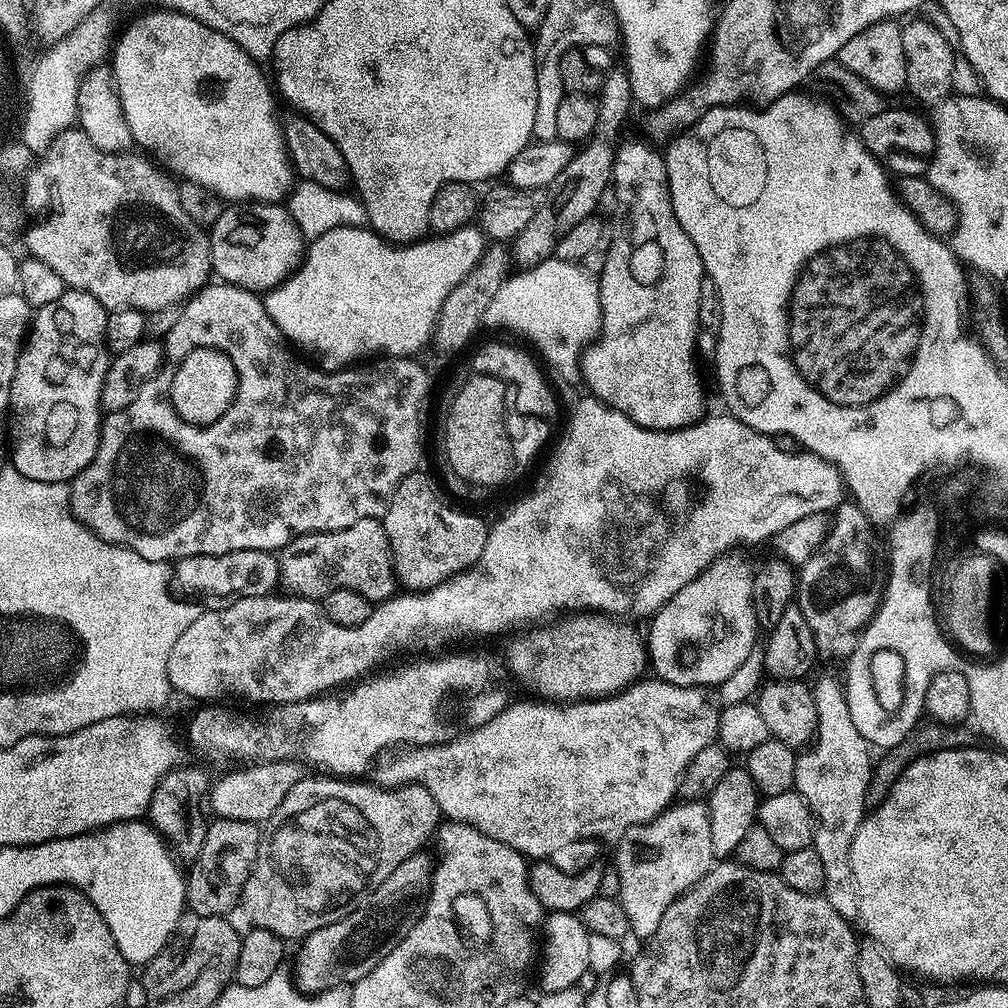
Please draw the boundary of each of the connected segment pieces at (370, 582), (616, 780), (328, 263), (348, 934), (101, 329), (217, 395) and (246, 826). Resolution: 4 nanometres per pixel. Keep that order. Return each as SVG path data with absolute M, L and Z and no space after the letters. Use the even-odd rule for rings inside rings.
M363 520L346 530L333 532L311 532L290 541L279 549L279 570L283 587L289 593L305 596L307 600L323 601L326 594L334 594L334 590L354 590L362 594L362 598L373 602L391 600L398 592L396 565L392 563L392 547L388 544L386 530L380 520Z
M659 678L641 679L635 684L629 684L621 692L614 692L610 696L577 700L575 702L541 702L536 700L520 700L509 703L508 707L500 711L490 722L480 728L474 728L456 737L450 744L440 744L430 748L411 749L394 761L388 768L389 785L397 784L424 784L426 790L440 807L441 813L448 820L457 820L463 824L473 824L482 834L495 840L501 840L506 846L521 852L532 862L544 862L555 852L576 844L579 840L592 840L597 836L600 840L619 841L626 830L639 824L648 824L651 820L662 815L664 809L677 799L680 790L680 780L684 771L694 762L694 754L702 750L707 744L717 739L720 730L720 708L717 701L708 697L707 687L692 687L690 685L672 685Z
M474 224L460 227L458 230L450 233L426 236L403 246L397 246L392 242L382 239L375 232L364 226L330 230L326 234L319 236L317 240L311 241L307 245L300 267L287 280L281 282L278 288L273 288L271 292L263 297L264 309L268 311L270 318L278 326L278 330L284 335L285 340L295 345L297 349L305 348L306 351L320 356L320 361L318 361L319 367L327 373L339 372L345 366L352 366L357 362L364 362L369 358L379 356L384 358L412 358L417 355L416 351L423 346L424 336L431 337L435 333L436 319L440 316L440 311L450 294L450 290L454 290L458 286L458 282L462 282L462 279L466 278L466 274L477 265L478 261L481 260L485 247L486 237L483 231Z
M424 854L406 858L369 899L366 906L346 918L305 936L299 945L300 954L294 967L294 978L305 993L325 992L327 988L343 988L357 984L398 946L398 942L416 923L422 901L430 887L430 860ZM429 872L429 876L428 876Z
M65 290L62 298L58 298L58 302L50 302L50 306L35 309L30 331L26 336L26 343L16 360L14 382L10 382L10 398L8 399L10 409L10 449L12 448L10 464L11 467L18 470L18 474L22 474L26 478L34 478L34 482L68 484L94 458L94 454L100 445L100 430L102 427L102 403L100 400L102 398L104 379L108 374L108 365L110 363L110 353L106 343L108 338L108 331L106 330L108 314L109 309L104 308L102 302L98 302L98 298L94 298L94 294L86 294L75 290Z
M192 347L173 371L169 400L187 424L204 427L213 424L229 409L237 392L237 368L224 352L214 348Z
M213 819L206 830L202 850L194 857L196 864L186 876L187 911L203 916L229 915L232 907L241 903L244 887L252 873L254 858L258 858L258 846L262 832L256 824L245 820Z

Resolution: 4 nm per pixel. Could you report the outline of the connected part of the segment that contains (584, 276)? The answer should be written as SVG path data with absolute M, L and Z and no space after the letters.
M555 258L543 260L532 268L509 275L502 290L498 290L490 306L486 306L483 327L509 328L510 331L525 336L544 355L545 365L548 363L564 380L579 381L582 376L582 357L588 346L600 335L600 281L579 263L571 264Z

